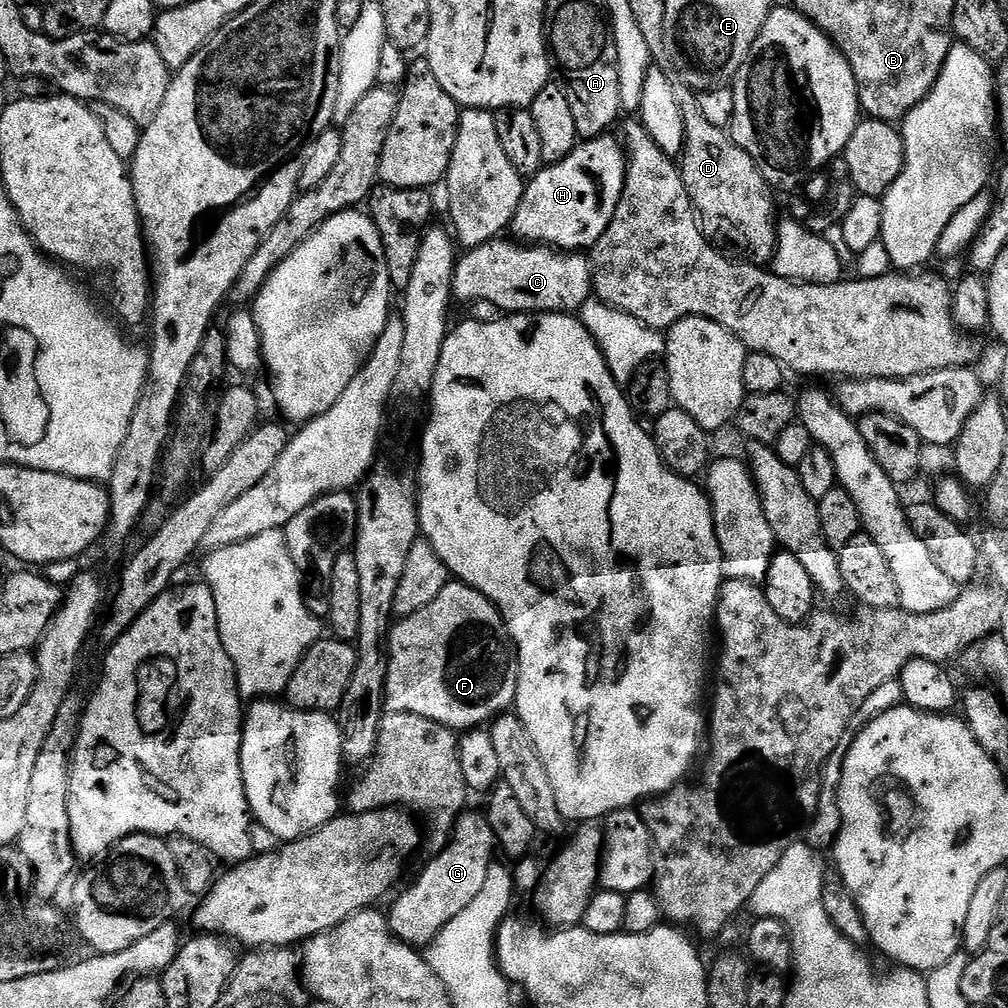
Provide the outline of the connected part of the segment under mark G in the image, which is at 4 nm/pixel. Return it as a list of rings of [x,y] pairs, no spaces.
[[[465,811],[451,829],[451,836],[452,841],[421,870],[420,877],[393,902],[392,909],[387,909],[388,929],[403,944],[431,945],[442,930],[442,926],[446,926],[446,922],[451,922],[453,918],[458,918],[458,914],[462,914],[462,910],[466,910],[466,906],[470,906],[470,902],[474,902],[474,898],[478,898],[482,885],[486,882],[486,873],[494,862],[492,851],[495,853],[498,848],[496,835],[490,826],[487,815],[483,811]]]

